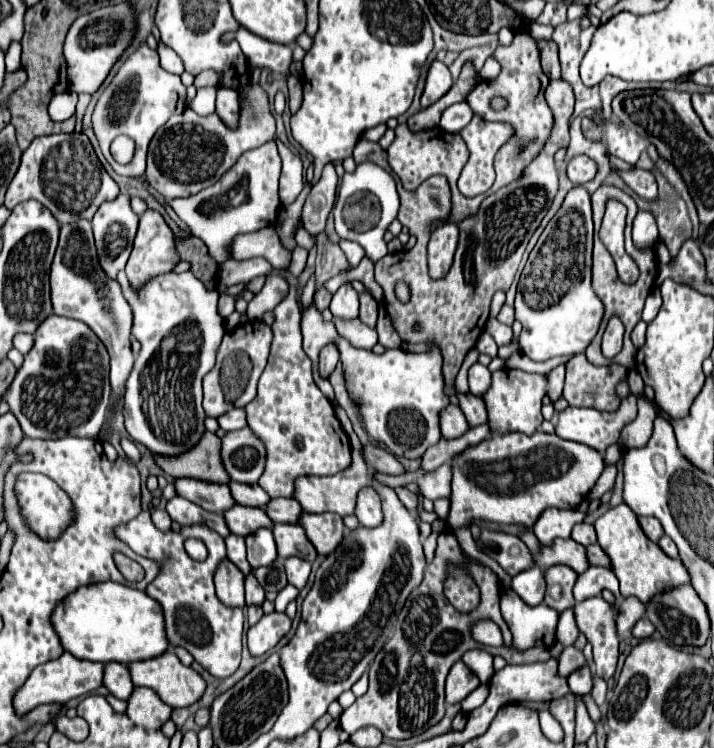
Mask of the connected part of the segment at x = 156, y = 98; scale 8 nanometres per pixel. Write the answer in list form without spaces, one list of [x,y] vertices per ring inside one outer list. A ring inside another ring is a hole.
[[[142,46],[128,56],[122,58],[122,66],[110,86],[102,92],[102,96],[96,102],[92,122],[94,122],[94,134],[98,136],[100,148],[106,156],[106,160],[112,164],[112,168],[122,176],[144,176],[146,172],[146,154],[148,144],[154,138],[156,130],[166,124],[166,120],[178,112],[184,112],[186,108],[186,86],[182,84],[180,76],[166,72],[160,66],[158,54],[150,50],[148,46]],[[116,136],[130,136],[136,142],[136,152],[130,164],[118,164],[114,156],[110,154],[110,144]]]

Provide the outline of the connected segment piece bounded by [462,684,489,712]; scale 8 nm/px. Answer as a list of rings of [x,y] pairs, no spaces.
[[[480,684],[464,702],[462,702],[462,712],[472,712],[474,708],[478,708],[484,700],[488,697],[489,686],[487,684]]]

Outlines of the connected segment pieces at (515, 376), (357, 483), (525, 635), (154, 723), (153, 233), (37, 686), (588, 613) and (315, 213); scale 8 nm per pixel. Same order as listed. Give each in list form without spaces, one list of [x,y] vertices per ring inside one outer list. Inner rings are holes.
[[[498,370],[492,374],[492,386],[482,396],[490,410],[488,424],[492,432],[524,432],[534,434],[536,428],[542,424],[542,398],[546,396],[546,376],[544,374],[530,374],[524,370]]]
[[[335,400],[332,401],[332,404],[336,417],[342,424],[342,428],[344,428],[346,434],[348,434],[352,448],[352,464],[346,470],[342,470],[342,472],[338,472],[334,476],[302,476],[302,478],[298,478],[298,484],[296,484],[298,492],[294,492],[294,498],[302,504],[304,512],[310,512],[310,514],[334,512],[334,514],[340,514],[344,518],[344,516],[354,514],[358,492],[370,484],[370,468],[368,468],[368,464],[366,464],[364,456],[362,456],[362,444],[360,444],[360,440],[354,432],[352,423],[346,412]]]
[[[498,566],[496,574],[502,584],[502,616],[514,636],[514,646],[518,650],[526,650],[532,646],[546,647],[550,650],[554,644],[554,622],[558,620],[558,612],[550,610],[546,604],[528,606],[512,588],[510,576]]]
[[[134,688],[126,714],[130,720],[134,720],[136,726],[154,732],[160,730],[172,716],[172,708],[160,700],[158,694],[154,694],[150,688]]]
[[[146,210],[140,216],[140,226],[138,226],[138,234],[136,234],[136,240],[134,240],[134,250],[132,250],[130,260],[126,264],[126,276],[130,280],[130,286],[134,290],[142,288],[152,278],[172,272],[178,266],[178,262],[180,262],[180,256],[178,256],[178,250],[176,250],[176,234],[166,224],[166,220],[162,218],[160,212]]]
[[[64,652],[60,656],[60,660],[52,660],[52,662],[46,662],[46,664],[40,664],[38,668],[34,668],[30,678],[26,680],[26,686],[22,686],[18,690],[18,696],[14,698],[14,708],[18,708],[18,712],[26,712],[34,706],[48,704],[48,702],[66,704],[72,698],[84,696],[84,694],[100,688],[102,678],[104,678],[104,664],[80,660],[80,658],[72,656],[70,652]]]
[[[602,596],[588,598],[574,606],[578,628],[594,648],[594,668],[602,680],[610,680],[618,664],[616,616],[618,604],[608,604]]]
[[[328,164],[322,172],[322,178],[314,184],[312,192],[306,198],[302,210],[302,224],[310,234],[318,234],[326,226],[326,218],[334,208],[334,198],[338,194],[338,176],[332,164]]]

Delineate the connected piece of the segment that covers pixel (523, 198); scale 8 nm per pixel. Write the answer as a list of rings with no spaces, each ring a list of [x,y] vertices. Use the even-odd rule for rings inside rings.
[[[558,78],[550,80],[546,88],[546,102],[554,110],[554,132],[550,136],[550,144],[538,154],[538,158],[532,160],[532,164],[526,168],[522,178],[492,196],[488,196],[482,202],[482,208],[476,216],[466,218],[460,224],[460,246],[454,256],[454,268],[450,268],[448,276],[442,280],[432,280],[428,276],[426,266],[426,244],[430,236],[430,220],[444,220],[450,212],[450,188],[442,175],[430,176],[422,186],[418,186],[414,192],[404,190],[398,186],[400,194],[400,212],[398,220],[406,224],[414,236],[418,236],[418,242],[412,250],[400,252],[400,254],[388,254],[386,258],[376,262],[376,282],[384,290],[384,304],[392,318],[394,328],[398,328],[398,336],[408,342],[426,342],[428,338],[438,342],[444,356],[444,380],[446,390],[450,396],[454,396],[456,388],[456,374],[462,366],[464,356],[474,348],[480,332],[484,330],[484,324],[490,314],[490,302],[492,296],[498,290],[508,290],[514,282],[516,270],[520,266],[522,254],[516,252],[520,242],[524,240],[530,224],[536,220],[538,212],[544,212],[552,206],[552,200],[558,192],[558,170],[554,164],[554,154],[568,146],[570,142],[570,118],[574,112],[574,90],[572,84]],[[398,282],[404,282],[410,286],[410,300],[402,302],[398,300],[394,286]]]

